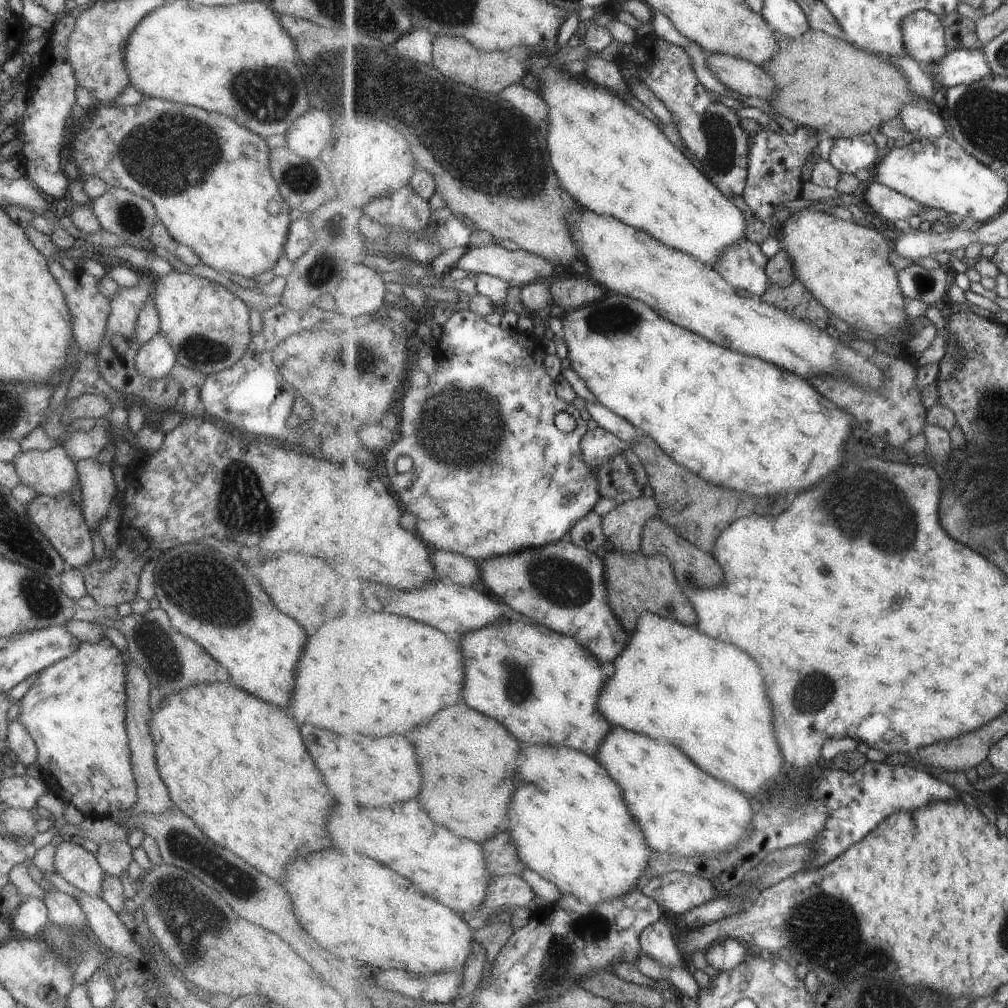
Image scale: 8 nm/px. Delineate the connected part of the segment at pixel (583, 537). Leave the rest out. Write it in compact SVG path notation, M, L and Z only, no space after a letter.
M592 511L576 523L568 538L593 553L604 553L612 545L610 546L603 520L603 515Z

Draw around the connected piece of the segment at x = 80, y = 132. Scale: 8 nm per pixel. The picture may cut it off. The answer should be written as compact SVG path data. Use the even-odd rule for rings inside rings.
M144 97L138 104L128 106L95 103L94 108L88 111L86 119L81 123L80 129L76 130L76 138L72 142L72 156L74 156L78 170L84 172L85 177L101 178L108 187L122 187L133 193L144 194L144 198L154 204L159 220L164 223L172 238L180 245L191 248L199 256L201 263L227 275L234 273L255 279L257 274L272 269L278 258L284 256L283 246L291 223L288 219L291 208L280 194L278 183L272 176L269 161L271 150L261 136L242 128L240 124L236 124L234 120L230 120L218 112L206 112L202 108L184 106L182 103L178 104L156 97Z

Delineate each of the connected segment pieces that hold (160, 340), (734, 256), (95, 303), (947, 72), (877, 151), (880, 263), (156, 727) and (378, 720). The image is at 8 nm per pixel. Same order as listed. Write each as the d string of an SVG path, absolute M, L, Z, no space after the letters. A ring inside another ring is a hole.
M160 332L138 349L135 365L140 377L145 381L157 381L168 377L170 370L177 362L167 338Z
M742 239L725 250L715 267L736 288L748 290L754 297L761 298L772 286L767 271L770 259L761 244Z
M59 259L52 260L47 265L52 276L54 276L64 293L65 302L70 311L70 324L73 337L76 339L80 351L98 354L98 349L100 348L101 340L106 330L106 321L110 312L111 300L99 291L98 279L95 276L78 268L68 271L60 265Z
M984 48L950 51L942 60L930 64L933 64L934 80L939 86L972 84L996 75Z
M875 132L857 137L842 137L832 147L830 160L842 172L856 174L862 168L874 171L883 157L883 151L874 140Z
M813 207L792 213L793 216L784 223L781 240L778 241L781 247L790 253L798 280L807 284L810 292L816 295L822 304L850 326L866 330L877 338L885 339L888 334L908 326L907 296L899 283L899 271L890 262L894 250L893 242L884 238L874 224L868 228L854 222L853 218L844 220Z
M233 682L223 683L198 683L188 688L170 693L167 697L161 696L161 704L158 710L153 710L153 715L149 720L150 736L153 736L155 744L155 759L158 772L162 782L168 788L172 802L186 816L189 816L206 834L210 840L213 840L221 847L226 847L234 854L249 862L256 870L263 872L266 876L281 882L285 875L286 867L300 854L310 854L326 848L330 844L330 836L326 832L326 816L328 810L332 808L334 800L328 794L328 788L322 780L322 774L312 762L312 756L306 752L306 746L302 742L300 730L296 722L286 714L282 707L270 704L247 690L236 686Z
M372 610L360 614L336 616L334 620L322 624L308 638L304 654L298 660L298 668L294 672L294 692L290 698L288 712L300 724L312 724L338 734L406 736L422 722L430 720L442 708L458 704L462 700L467 672L460 644L461 641L455 634L442 632L438 627L410 617L382 614Z

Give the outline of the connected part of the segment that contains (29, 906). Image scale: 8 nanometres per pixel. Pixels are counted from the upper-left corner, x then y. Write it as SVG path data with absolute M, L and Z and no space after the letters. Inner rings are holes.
M22 896L22 902L16 909L13 909L12 918L9 923L14 925L16 930L24 932L29 938L38 938L40 930L42 927L49 922L49 914L46 903L42 899L38 899L34 896Z

